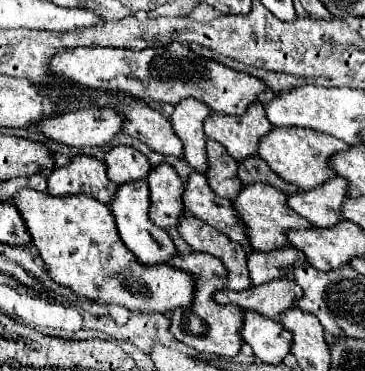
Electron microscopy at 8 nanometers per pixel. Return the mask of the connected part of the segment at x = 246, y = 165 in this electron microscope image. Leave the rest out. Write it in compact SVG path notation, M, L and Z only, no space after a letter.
M250 155L250 157L242 159L242 161L238 161L238 179L242 183L246 183L246 185L252 185L252 183L268 183L268 185L274 185L276 189L280 189L282 193L294 193L296 191L296 185L290 185L288 181L280 179L256 155L254 157Z

